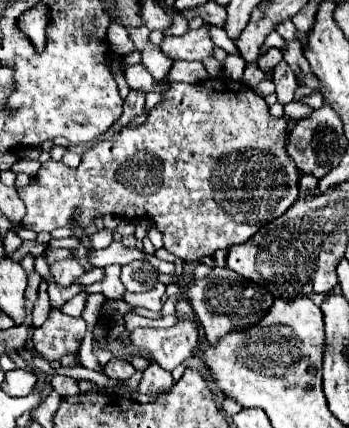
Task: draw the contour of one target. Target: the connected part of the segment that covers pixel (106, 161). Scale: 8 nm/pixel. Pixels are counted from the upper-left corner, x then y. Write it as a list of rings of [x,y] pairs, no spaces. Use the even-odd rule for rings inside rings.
[[[212,77],[212,79],[206,79],[206,81],[200,81],[200,83],[194,83],[194,85],[188,85],[188,83],[170,83],[170,89],[162,93],[162,101],[150,111],[148,119],[144,125],[136,127],[136,129],[122,129],[120,133],[112,135],[110,139],[106,141],[98,141],[94,143],[84,155],[82,155],[82,163],[80,167],[76,169],[70,169],[66,167],[64,163],[60,161],[46,161],[42,163],[40,171],[38,171],[38,183],[30,183],[28,187],[24,189],[18,189],[20,193],[20,199],[24,201],[26,205],[26,219],[22,221],[22,225],[26,229],[32,229],[36,233],[40,231],[54,231],[58,227],[70,227],[70,215],[80,209],[78,213],[78,219],[76,223],[82,223],[82,227],[90,227],[94,225],[94,215],[96,213],[110,213],[110,215],[116,215],[116,217],[122,217],[122,219],[134,219],[134,217],[150,217],[154,223],[156,223],[156,229],[164,235],[164,249],[168,249],[172,255],[180,257],[182,261],[186,263],[192,263],[192,261],[198,261],[202,255],[208,255],[208,253],[214,253],[216,249],[228,249],[230,245],[240,245],[240,243],[246,243],[262,225],[266,225],[268,221],[272,221],[274,217],[280,217],[284,215],[292,205],[294,201],[298,199],[300,195],[300,187],[298,187],[298,179],[300,179],[300,173],[298,173],[298,167],[294,167],[294,163],[290,161],[290,155],[286,153],[286,131],[288,131],[288,119],[286,117],[272,117],[270,115],[270,109],[266,105],[266,101],[256,95],[246,83],[242,81],[230,81],[226,77]]]

